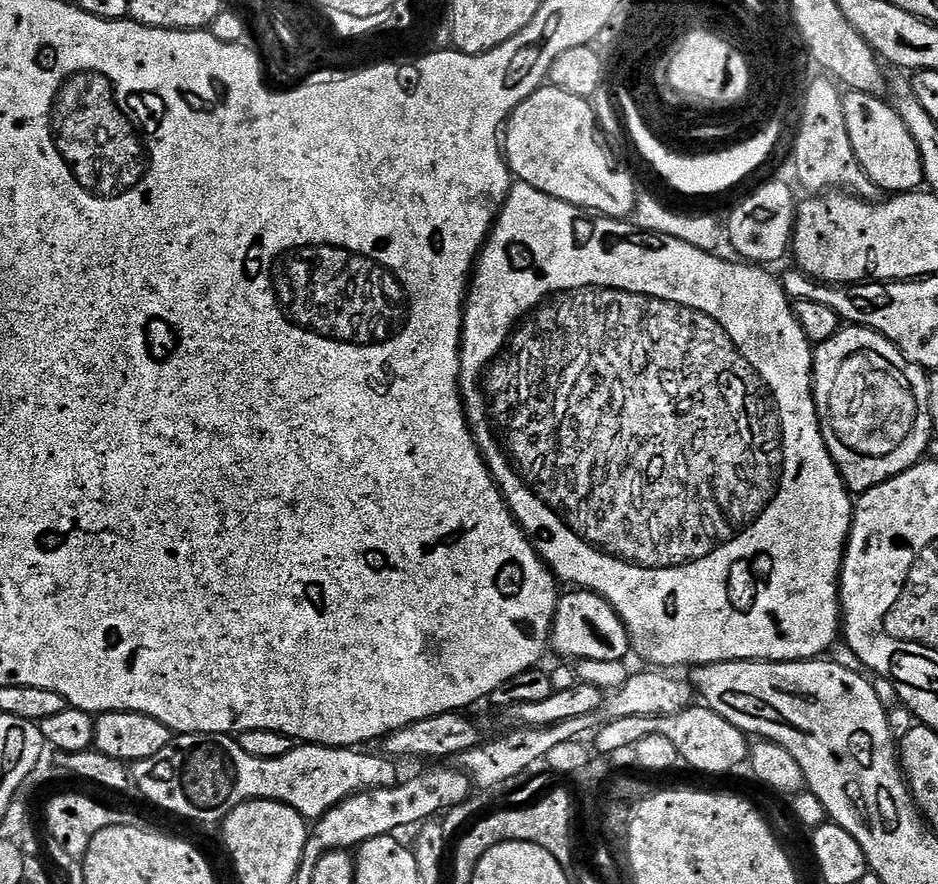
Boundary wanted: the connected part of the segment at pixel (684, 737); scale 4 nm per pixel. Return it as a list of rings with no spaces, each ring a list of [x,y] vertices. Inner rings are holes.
[[[693,706],[673,716],[647,717],[645,728],[646,732],[640,734],[641,740],[657,736],[670,741],[680,751],[680,760],[700,772],[732,772],[739,764],[747,765],[750,760],[749,737],[707,706]]]

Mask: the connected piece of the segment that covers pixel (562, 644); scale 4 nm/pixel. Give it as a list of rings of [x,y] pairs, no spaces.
[[[578,590],[576,594],[564,595],[557,603],[554,617],[554,646],[559,652],[574,657],[574,660],[618,662],[627,661],[628,655],[634,649],[632,633],[628,631],[627,623],[621,613],[609,604],[599,592]]]

